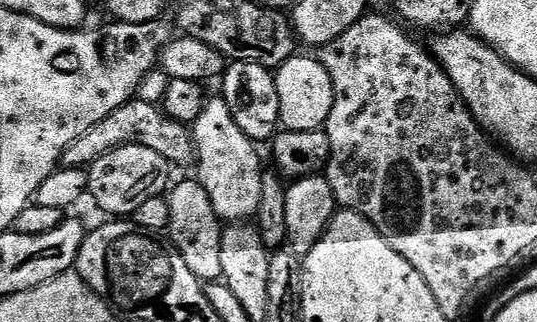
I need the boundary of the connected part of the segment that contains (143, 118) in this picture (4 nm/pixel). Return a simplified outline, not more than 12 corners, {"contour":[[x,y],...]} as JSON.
{"contour":[[138,99],[65,147],[68,169],[122,145],[144,145],[172,166],[195,156],[190,128]]}

